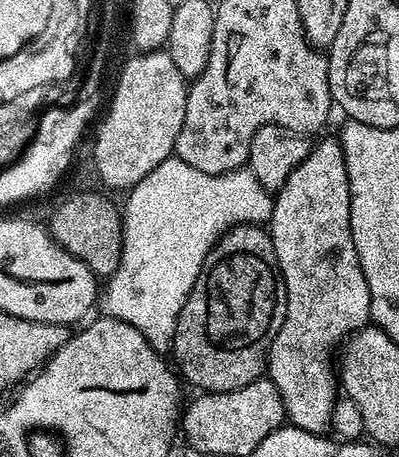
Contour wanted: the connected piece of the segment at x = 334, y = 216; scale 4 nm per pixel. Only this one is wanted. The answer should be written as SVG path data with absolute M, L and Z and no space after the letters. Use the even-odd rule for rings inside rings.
M331 137L331 139L323 139L320 143L316 142L312 146L311 151L305 157L305 161L301 161L301 165L297 165L297 169L293 169L293 173L289 173L289 177L285 181L285 185L280 189L274 196L273 202L271 204L271 218L269 220L269 234L271 240L273 241L273 249L275 250L275 256L277 257L277 265L281 269L283 274L283 280L285 281L285 293L287 294L287 308L285 309L285 321L281 325L281 329L277 333L277 337L273 337L273 345L267 350L267 369L265 372L266 378L270 379L273 385L277 385L277 393L281 393L283 398L283 410L285 412L286 418L289 420L290 426L300 427L305 429L309 433L314 435L322 435L324 432L330 428L331 425L331 411L335 407L335 400L337 398L337 371L333 366L333 359L331 363L331 350L338 348L340 344L344 342L348 337L355 334L356 331L360 331L361 328L368 326L369 320L371 318L371 298L369 297L369 285L365 281L365 273L361 273L361 261L357 257L357 249L353 245L353 233L349 229L349 177L347 176L347 170L345 169L345 153L343 152L343 147L340 145L338 138Z

